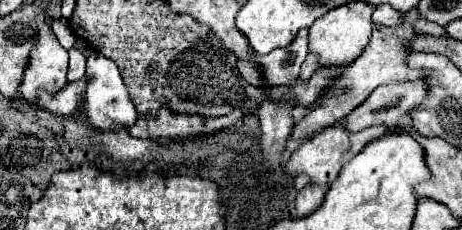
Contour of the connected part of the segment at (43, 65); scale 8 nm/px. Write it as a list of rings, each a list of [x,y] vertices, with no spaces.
[[[37,16],[39,22],[39,40],[29,56],[29,66],[25,70],[25,80],[21,84],[21,96],[29,102],[37,102],[37,88],[45,88],[47,92],[57,92],[57,88],[65,88],[67,82],[67,64],[69,54],[59,46],[51,28],[43,22],[43,16]]]

